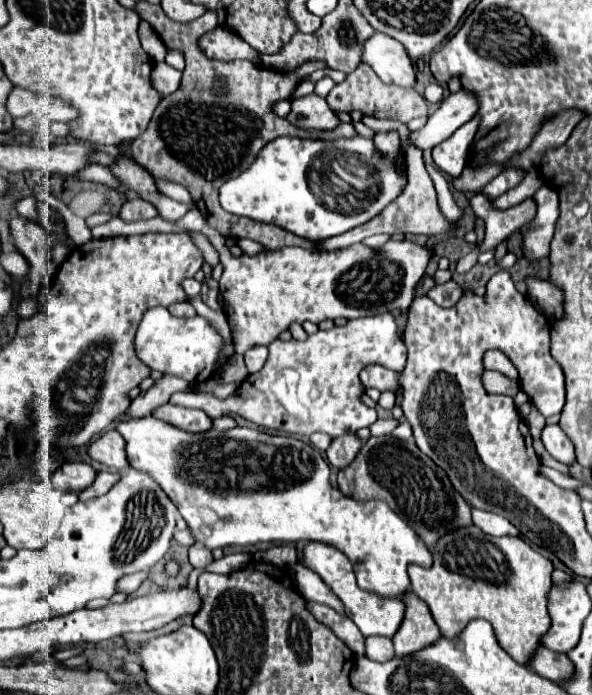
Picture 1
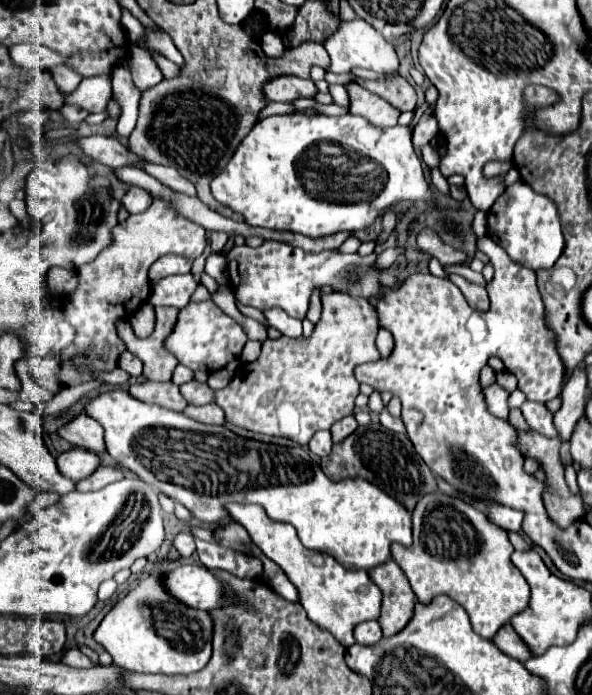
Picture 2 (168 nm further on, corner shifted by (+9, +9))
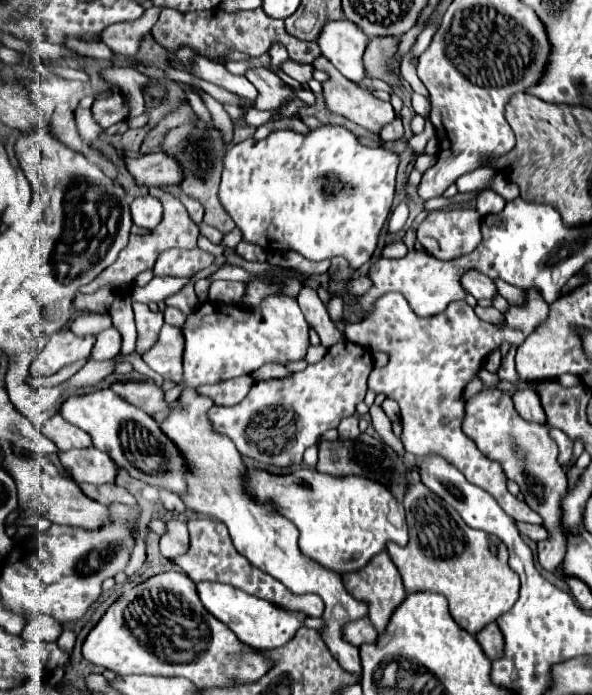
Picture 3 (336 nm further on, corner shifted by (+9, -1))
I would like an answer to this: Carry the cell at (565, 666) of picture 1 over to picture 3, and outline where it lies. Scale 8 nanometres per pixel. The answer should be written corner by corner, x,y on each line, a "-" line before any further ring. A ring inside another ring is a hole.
497,624
485,626
475,638
481,644
481,648
483,648
483,652
487,654
489,660
499,660
503,656
505,642
503,642
503,634
501,634
501,630
499,630

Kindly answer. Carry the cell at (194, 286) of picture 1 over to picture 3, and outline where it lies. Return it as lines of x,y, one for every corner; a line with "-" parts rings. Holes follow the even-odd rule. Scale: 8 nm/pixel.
165,306
163,316
165,316
165,322
173,324
173,326
183,326
183,322
185,322
185,314
173,306

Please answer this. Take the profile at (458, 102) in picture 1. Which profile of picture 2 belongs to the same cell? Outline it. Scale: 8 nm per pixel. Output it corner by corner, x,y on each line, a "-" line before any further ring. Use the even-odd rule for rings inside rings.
287,114
269,116
257,122
239,144
229,164
210,184
217,202
239,212
249,226
289,230
309,238
323,238
337,232
355,234
375,224
377,216
393,202
431,202
433,194
423,176
421,162
411,144
411,126
379,130
361,116
325,114

